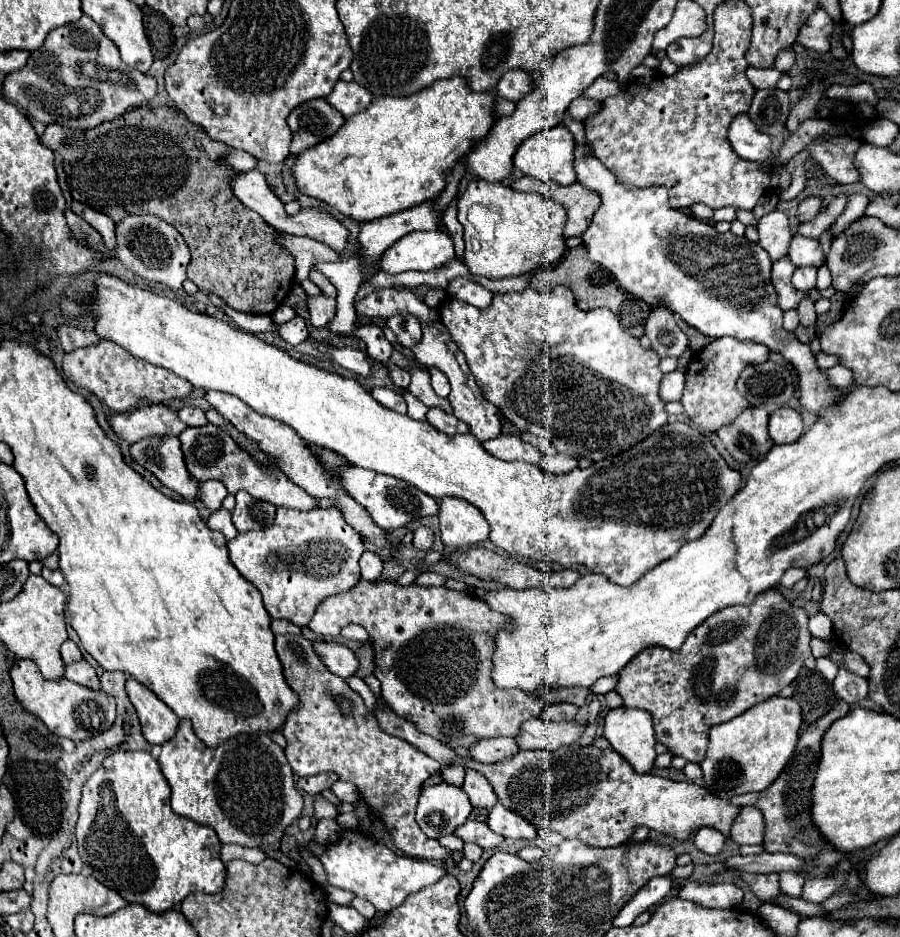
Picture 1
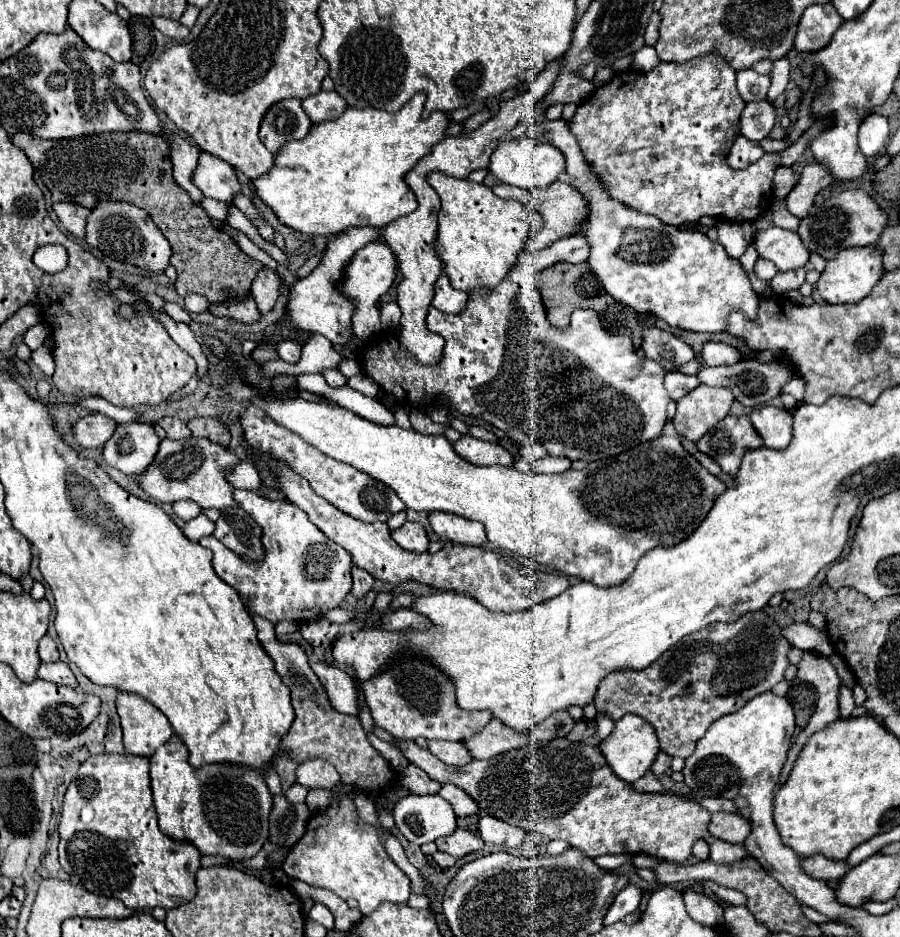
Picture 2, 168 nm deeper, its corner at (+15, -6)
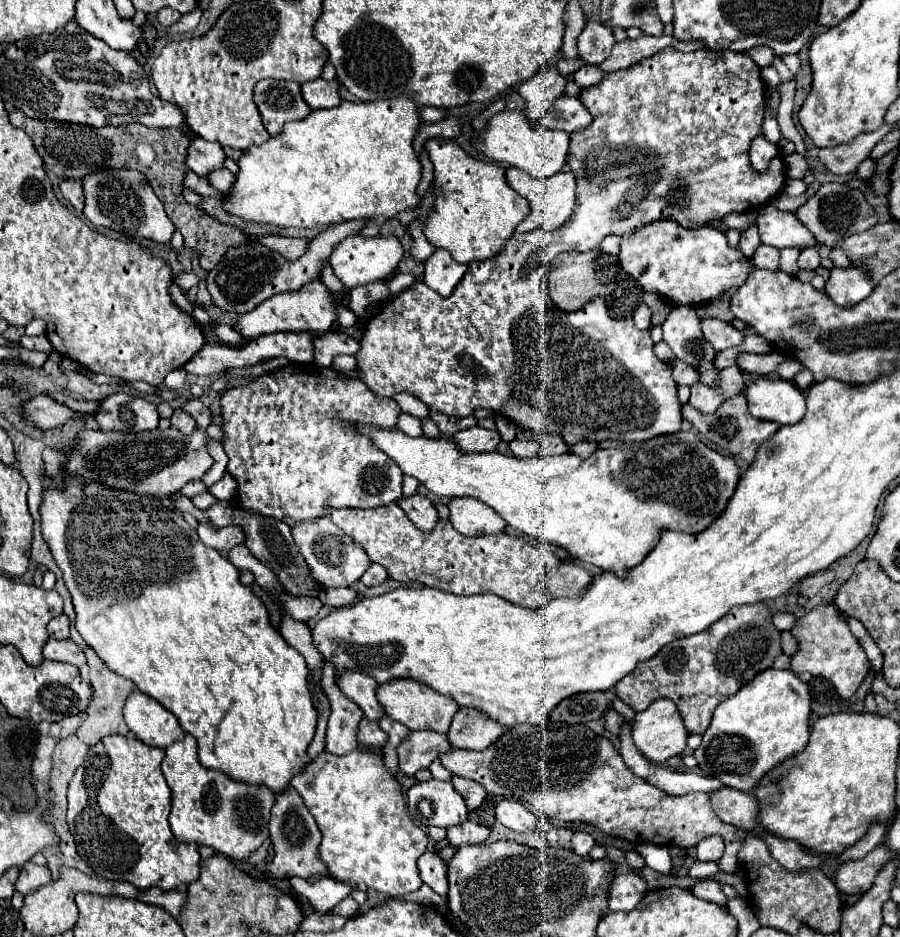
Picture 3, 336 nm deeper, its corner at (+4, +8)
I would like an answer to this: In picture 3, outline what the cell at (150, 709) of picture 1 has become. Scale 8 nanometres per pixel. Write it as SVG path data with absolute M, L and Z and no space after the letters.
M133 690L127 698L125 724L141 742L157 748L167 748L185 736L175 714L139 690Z

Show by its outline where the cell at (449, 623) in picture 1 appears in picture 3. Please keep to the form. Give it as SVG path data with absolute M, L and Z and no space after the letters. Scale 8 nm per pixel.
M395 678L391 682L385 682L377 688L377 698L385 710L385 714L401 724L405 724L409 730L435 730L435 732L447 732L451 726L451 720L455 712L459 710L457 702L453 702L451 696L439 694L431 686L423 682L415 682L413 678Z

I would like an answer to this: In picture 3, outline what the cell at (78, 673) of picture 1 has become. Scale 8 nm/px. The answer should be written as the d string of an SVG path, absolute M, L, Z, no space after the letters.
M49 638L45 648L43 648L43 656L47 660L67 662L67 664L73 664L73 666L85 664L85 654L73 640L53 640L53 638Z

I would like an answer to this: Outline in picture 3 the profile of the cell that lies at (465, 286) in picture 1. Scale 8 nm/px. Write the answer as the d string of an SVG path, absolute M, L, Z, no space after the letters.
M435 250L435 254L425 262L425 284L433 288L443 298L451 296L455 286L463 280L467 266L455 262L447 250Z

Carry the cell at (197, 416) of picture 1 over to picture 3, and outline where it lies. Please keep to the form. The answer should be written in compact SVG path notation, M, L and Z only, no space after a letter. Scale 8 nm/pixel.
M175 410L171 416L171 424L179 428L183 434L191 434L195 428L195 420L185 410Z

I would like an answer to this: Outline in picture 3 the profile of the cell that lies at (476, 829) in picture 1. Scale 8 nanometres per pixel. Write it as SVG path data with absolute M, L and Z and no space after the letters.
M471 820L457 824L457 826L449 826L447 828L447 840L453 846L465 846L465 844L481 844L489 838L491 830L487 826L475 824Z

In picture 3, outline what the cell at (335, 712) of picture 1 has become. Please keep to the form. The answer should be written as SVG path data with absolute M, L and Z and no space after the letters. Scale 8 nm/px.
M367 718L361 720L359 730L357 730L359 748L363 748L363 750L381 750L387 744L387 738L389 738L387 732L383 732L377 722L371 722Z

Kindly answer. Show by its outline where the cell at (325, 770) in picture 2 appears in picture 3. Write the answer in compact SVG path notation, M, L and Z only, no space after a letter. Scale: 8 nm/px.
M325 660L323 664L323 676L321 686L329 700L331 714L327 720L327 734L325 734L325 752L335 756L345 756L357 748L357 726L363 718L363 712L359 712L359 706L355 706L335 684L335 666Z

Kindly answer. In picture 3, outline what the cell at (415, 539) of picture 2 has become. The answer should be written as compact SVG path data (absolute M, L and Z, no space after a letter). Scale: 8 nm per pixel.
M411 496L411 498L401 498L399 506L407 514L407 518L423 532L431 532L437 526L437 508L425 498L425 496Z

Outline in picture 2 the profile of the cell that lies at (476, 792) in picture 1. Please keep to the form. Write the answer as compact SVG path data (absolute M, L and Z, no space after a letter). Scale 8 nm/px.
M444 784L438 794L452 804L456 816L470 816L470 814L476 814L478 812L476 802L462 788L458 788L454 784Z

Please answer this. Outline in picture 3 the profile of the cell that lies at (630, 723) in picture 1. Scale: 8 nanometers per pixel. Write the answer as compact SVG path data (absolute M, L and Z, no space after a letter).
M663 698L635 714L631 736L639 754L653 764L681 754L687 742L687 730L677 706Z

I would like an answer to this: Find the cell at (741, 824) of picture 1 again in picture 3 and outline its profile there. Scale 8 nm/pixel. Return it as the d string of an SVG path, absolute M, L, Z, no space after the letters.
M723 788L711 794L711 804L715 814L727 822L733 824L735 828L743 830L753 830L759 826L757 816L759 816L759 804L751 794L743 794L735 788Z

